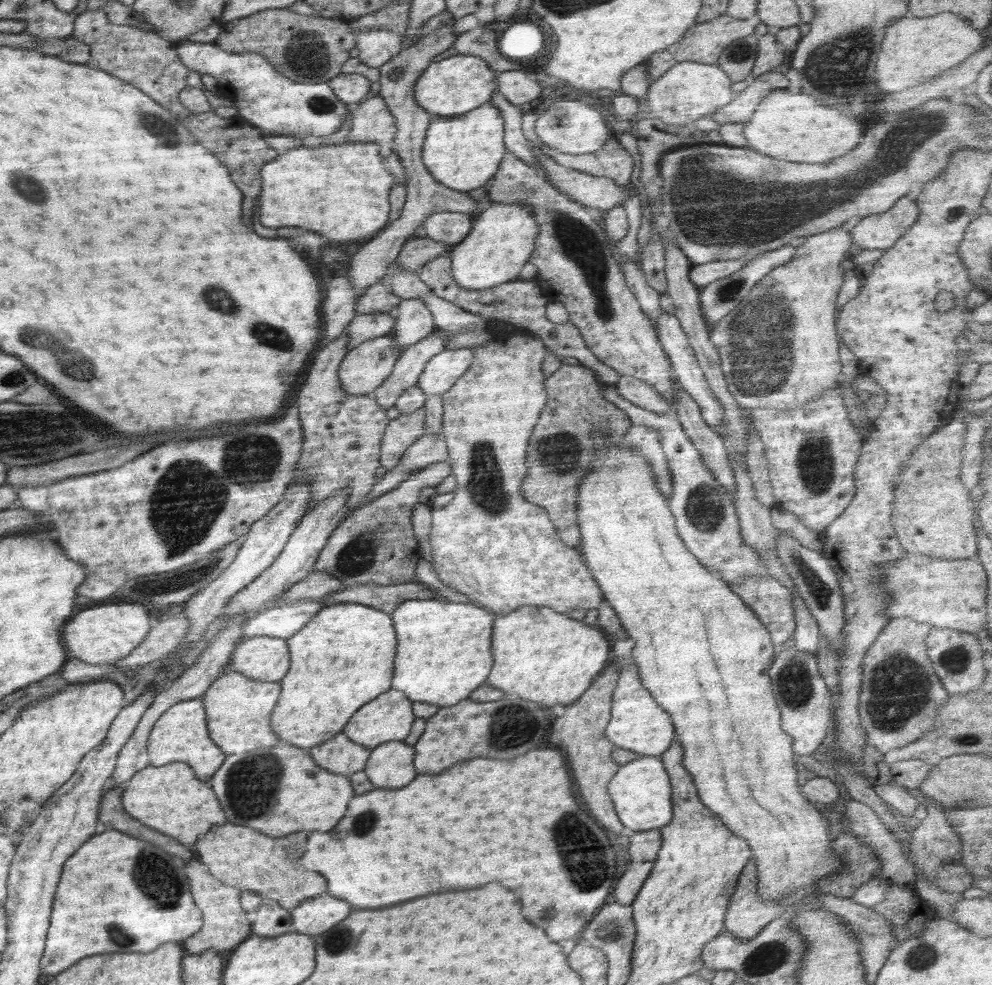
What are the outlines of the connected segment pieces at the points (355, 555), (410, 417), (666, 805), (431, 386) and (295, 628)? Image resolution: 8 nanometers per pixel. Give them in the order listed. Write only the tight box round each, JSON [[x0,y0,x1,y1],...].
[[312,460,451,586],[380,406,425,470],[608,756,672,833],[416,347,474,398],[234,599,324,650]]

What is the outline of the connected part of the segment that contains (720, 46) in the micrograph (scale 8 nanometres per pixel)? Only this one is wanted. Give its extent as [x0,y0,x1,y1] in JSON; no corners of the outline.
[645,14,755,84]

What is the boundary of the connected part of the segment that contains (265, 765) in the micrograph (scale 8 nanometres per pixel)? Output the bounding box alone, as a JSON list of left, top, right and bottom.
[208,741,355,836]

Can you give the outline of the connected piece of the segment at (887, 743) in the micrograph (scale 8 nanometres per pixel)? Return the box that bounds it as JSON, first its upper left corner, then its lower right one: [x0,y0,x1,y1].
[858,618,948,754]

